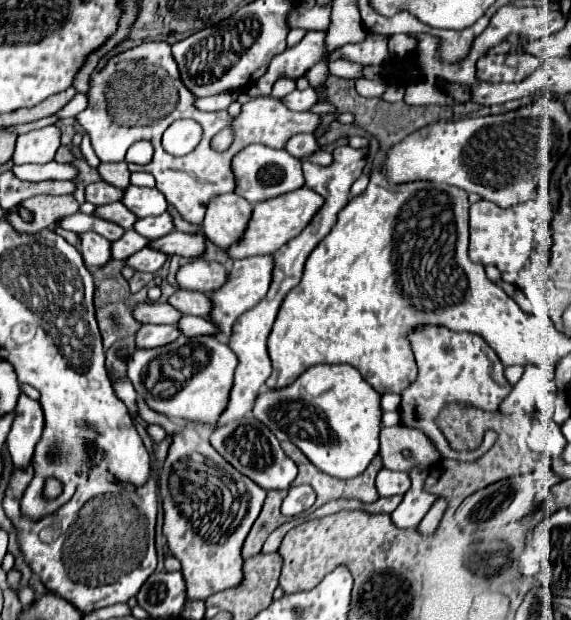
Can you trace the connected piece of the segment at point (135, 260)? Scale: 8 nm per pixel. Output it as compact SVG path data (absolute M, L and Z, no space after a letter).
M141 249L125 259L125 267L133 267L135 271L151 271L155 273L165 263L165 253L155 249Z

